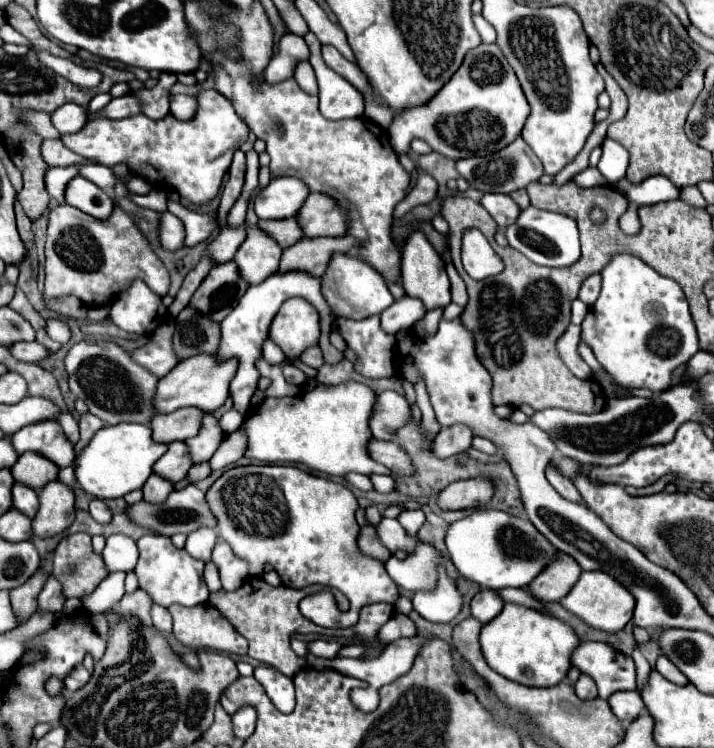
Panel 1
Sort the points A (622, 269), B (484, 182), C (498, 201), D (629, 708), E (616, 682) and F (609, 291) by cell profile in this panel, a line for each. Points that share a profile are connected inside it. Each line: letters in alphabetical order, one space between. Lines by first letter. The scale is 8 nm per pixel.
A F
B
C
D
E

